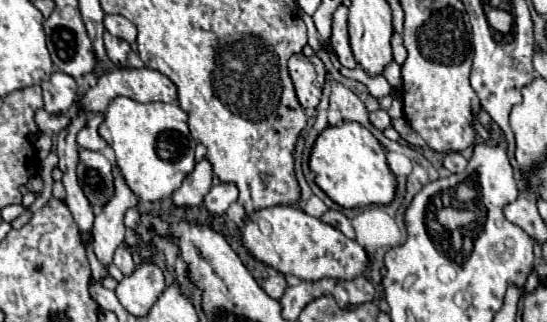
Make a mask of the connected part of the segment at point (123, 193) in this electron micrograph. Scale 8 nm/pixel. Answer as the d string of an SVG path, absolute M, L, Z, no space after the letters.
M115 167L115 195L109 199L105 209L95 215L95 227L93 227L93 251L101 265L111 265L115 249L125 239L125 225L123 217L125 211L131 207L137 207L139 197L125 185L125 177Z

